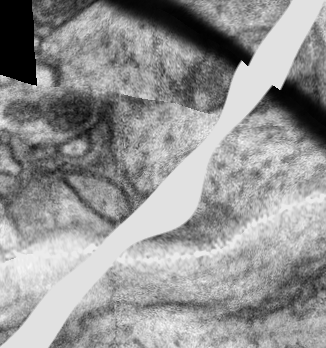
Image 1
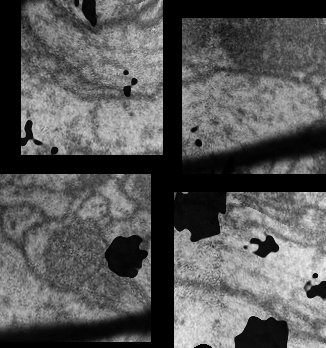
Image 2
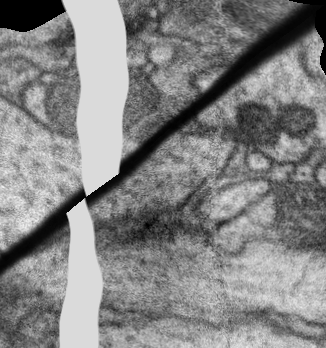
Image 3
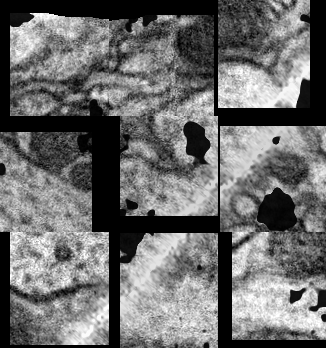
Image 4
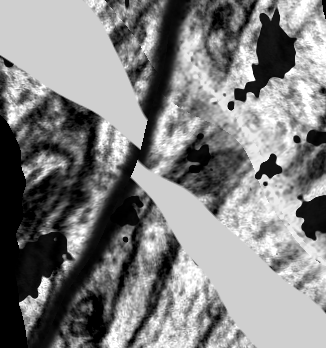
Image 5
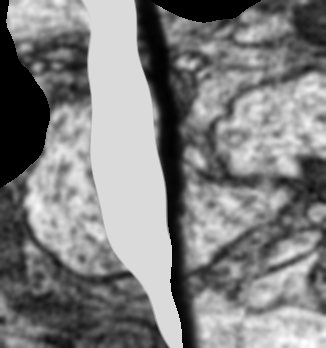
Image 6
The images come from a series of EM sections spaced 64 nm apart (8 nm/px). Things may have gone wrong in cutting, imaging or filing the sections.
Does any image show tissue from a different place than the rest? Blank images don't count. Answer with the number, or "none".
5

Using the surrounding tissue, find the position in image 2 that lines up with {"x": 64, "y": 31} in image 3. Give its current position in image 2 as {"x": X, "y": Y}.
{"x": 75, "y": 183}

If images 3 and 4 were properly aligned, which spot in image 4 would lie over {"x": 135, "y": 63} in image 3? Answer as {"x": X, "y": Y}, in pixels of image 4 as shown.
{"x": 103, "y": 99}

